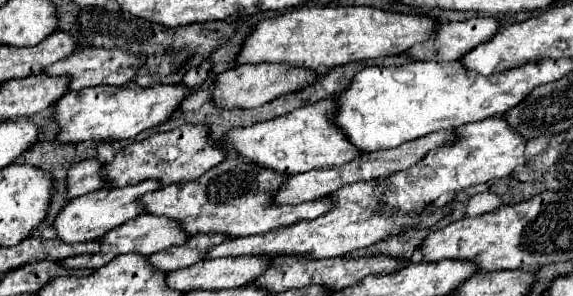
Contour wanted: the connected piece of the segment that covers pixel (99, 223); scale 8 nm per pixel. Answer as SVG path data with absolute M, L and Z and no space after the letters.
M144 180L136 186L126 186L126 188L100 188L96 192L78 196L74 200L70 200L54 218L52 228L56 230L56 238L66 242L66 244L74 244L74 242L90 242L90 240L98 240L98 236L102 236L102 232L108 232L110 228L114 228L116 224L124 224L126 220L132 220L134 216L138 216L142 212L138 198L146 192L158 190L158 182L156 180Z

